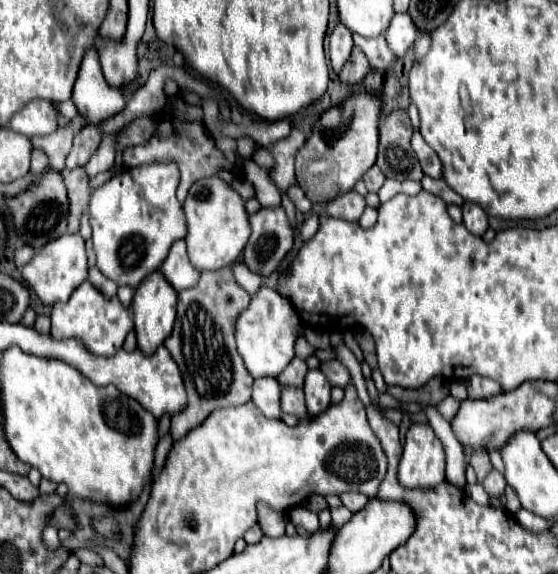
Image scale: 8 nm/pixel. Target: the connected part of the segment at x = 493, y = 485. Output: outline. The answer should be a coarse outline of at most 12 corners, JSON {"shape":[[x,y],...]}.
{"shape":[[492,469],[484,479],[488,495],[500,497],[506,489],[504,475]]}

